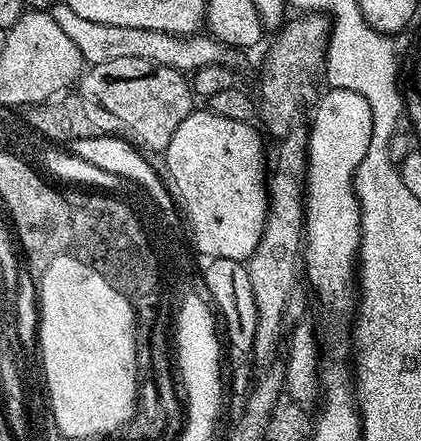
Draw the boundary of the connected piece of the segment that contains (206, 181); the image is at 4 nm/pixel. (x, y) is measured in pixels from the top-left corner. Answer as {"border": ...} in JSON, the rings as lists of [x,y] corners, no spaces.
{"border":[[[198,108],[186,117],[180,128],[176,128],[164,152],[165,173],[168,178],[170,173],[169,181],[184,211],[189,237],[194,237],[193,249],[198,249],[203,259],[223,258],[245,263],[252,256],[256,244],[260,244],[266,223],[268,162],[262,159],[262,138],[252,127],[250,122],[232,120],[209,108]]]}

